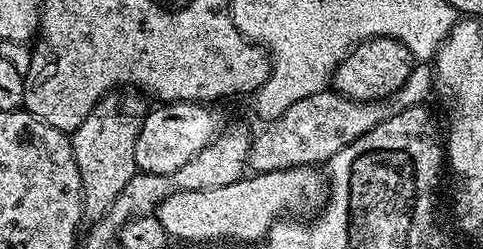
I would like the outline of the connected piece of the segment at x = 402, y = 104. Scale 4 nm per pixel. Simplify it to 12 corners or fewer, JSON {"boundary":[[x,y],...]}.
{"boundary":[[420,62],[387,100],[335,90],[294,102],[251,137],[247,171],[323,165],[394,113],[423,105]]}

